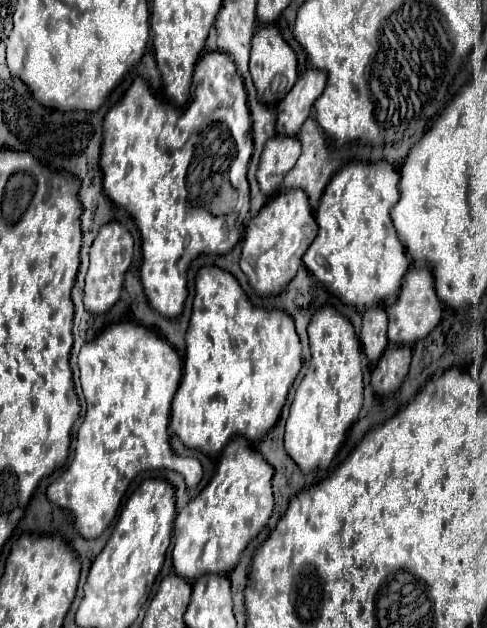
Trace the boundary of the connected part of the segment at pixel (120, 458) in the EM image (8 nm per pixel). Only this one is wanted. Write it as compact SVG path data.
M131 322L111 324L93 342L81 348L77 366L81 370L81 388L87 402L87 412L79 428L75 460L55 482L47 486L45 494L49 502L73 512L75 530L83 538L93 540L99 538L103 530L111 524L125 490L139 472L151 468L175 470L185 478L187 490L193 492L203 478L203 466L195 458L177 456L169 444L169 434L167 434L169 412L183 374L181 358L169 342L161 340L159 336L155 336L153 332L149 332L139 324L131 324Z

